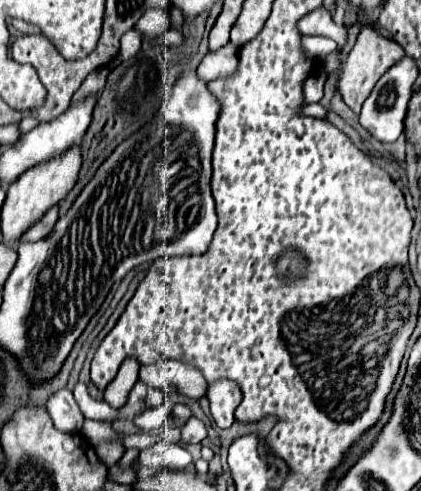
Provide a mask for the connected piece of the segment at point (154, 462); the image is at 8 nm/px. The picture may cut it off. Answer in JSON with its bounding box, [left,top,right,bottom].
[137,442,193,470]

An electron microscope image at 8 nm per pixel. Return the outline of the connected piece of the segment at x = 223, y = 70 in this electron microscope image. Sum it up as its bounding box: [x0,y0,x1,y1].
[197,42,239,82]

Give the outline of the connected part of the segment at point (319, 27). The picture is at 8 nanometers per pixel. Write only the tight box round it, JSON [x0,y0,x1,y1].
[297,8,347,49]

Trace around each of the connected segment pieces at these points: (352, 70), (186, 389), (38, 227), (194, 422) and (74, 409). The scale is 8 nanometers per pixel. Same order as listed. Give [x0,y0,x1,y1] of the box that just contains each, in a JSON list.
[[325,22,405,114],[139,360,207,400],[21,206,59,242],[181,416,207,442],[47,388,83,432]]

